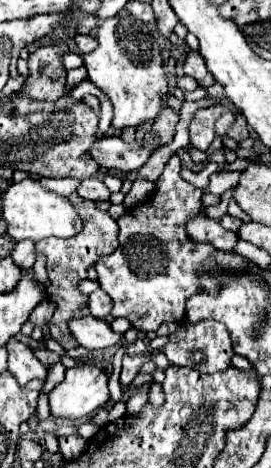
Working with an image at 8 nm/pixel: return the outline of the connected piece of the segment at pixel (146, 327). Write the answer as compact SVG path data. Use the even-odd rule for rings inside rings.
M173 155L175 163L167 163L161 177L155 183L155 191L149 197L149 207L129 207L135 211L125 211L119 223L119 247L115 253L101 257L95 263L99 275L99 285L113 299L111 317L125 317L131 321L131 327L137 331L157 331L163 321L181 321L185 317L185 301L205 287L211 295L217 295L217 281L211 277L199 277L199 269L241 269L247 259L233 253L223 253L211 245L197 245L185 235L185 219L197 215L203 209L201 195L213 193L222 195L235 186L240 178L240 171L215 172L210 176L206 189L197 189L181 179L179 155Z

